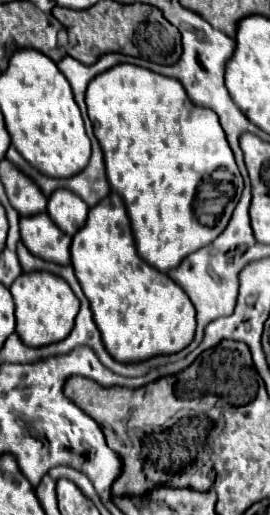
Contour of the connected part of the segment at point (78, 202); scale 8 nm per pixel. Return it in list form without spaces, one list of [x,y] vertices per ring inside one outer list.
[[[60,188],[60,190],[54,190],[48,198],[50,218],[68,236],[74,236],[74,232],[82,228],[82,224],[86,222],[86,212],[88,212],[88,204],[72,190]]]

